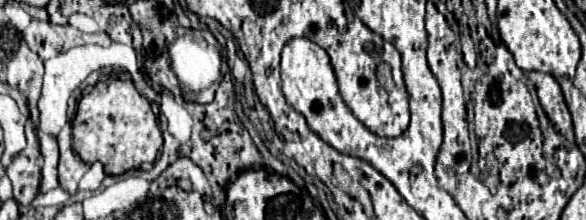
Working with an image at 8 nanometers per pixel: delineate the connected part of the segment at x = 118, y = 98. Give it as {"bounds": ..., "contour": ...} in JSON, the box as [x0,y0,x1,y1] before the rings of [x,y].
{"bounds":[73,77,163,175],"contour":[[[109,77],[99,81],[91,93],[83,95],[77,105],[77,115],[73,119],[73,149],[85,163],[101,161],[107,175],[123,175],[129,169],[139,169],[141,163],[153,163],[163,145],[163,135],[157,125],[157,117],[151,111],[149,101],[133,87],[131,79]]]}

